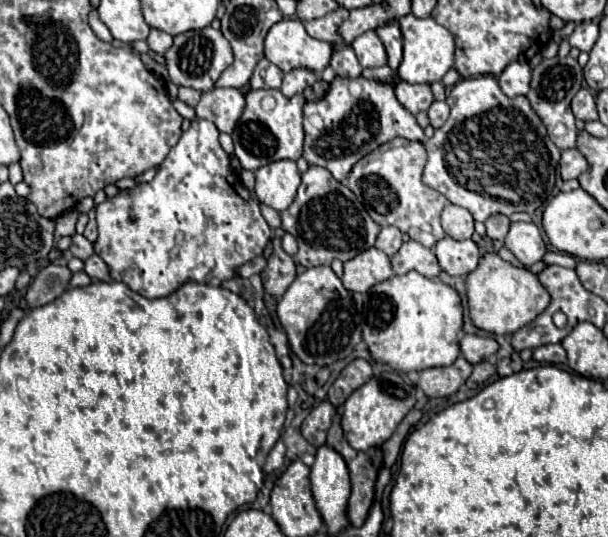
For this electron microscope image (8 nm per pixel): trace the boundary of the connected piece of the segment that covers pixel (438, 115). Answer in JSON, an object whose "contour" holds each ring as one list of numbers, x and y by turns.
{"contour":[[433,102,431,104,431,108,427,110,427,114,429,114,429,122,431,122,431,126,433,128,441,128,443,124,445,124,445,120,449,118,449,106,445,104,445,102]]}

